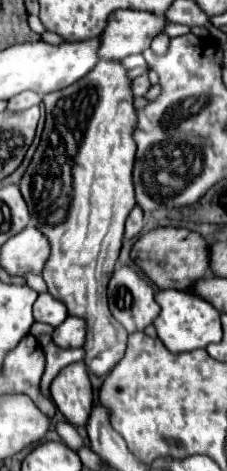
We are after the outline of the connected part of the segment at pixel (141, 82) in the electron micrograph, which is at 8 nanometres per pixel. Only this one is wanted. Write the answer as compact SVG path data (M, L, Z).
M144 74L144 76L138 76L138 78L134 78L134 82L132 82L132 90L134 90L134 96L146 96L146 92L150 90L150 80L148 80L148 76Z

